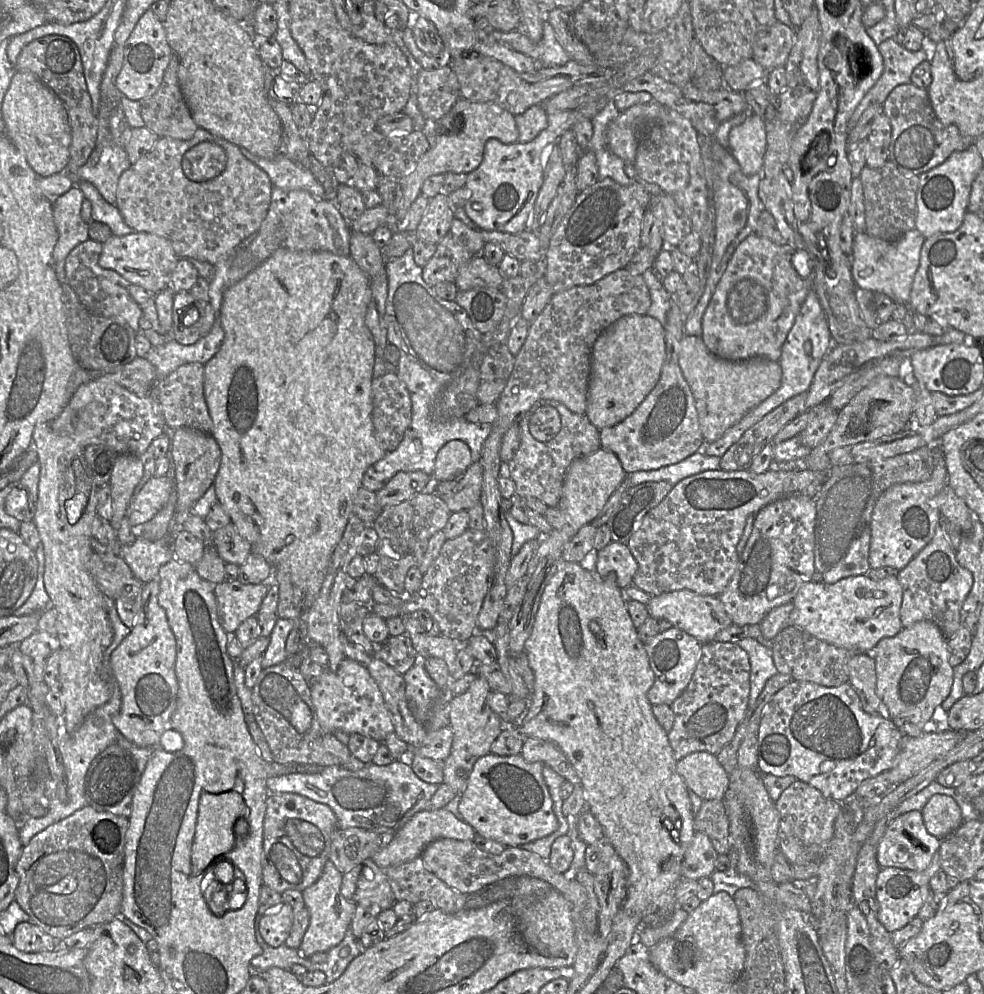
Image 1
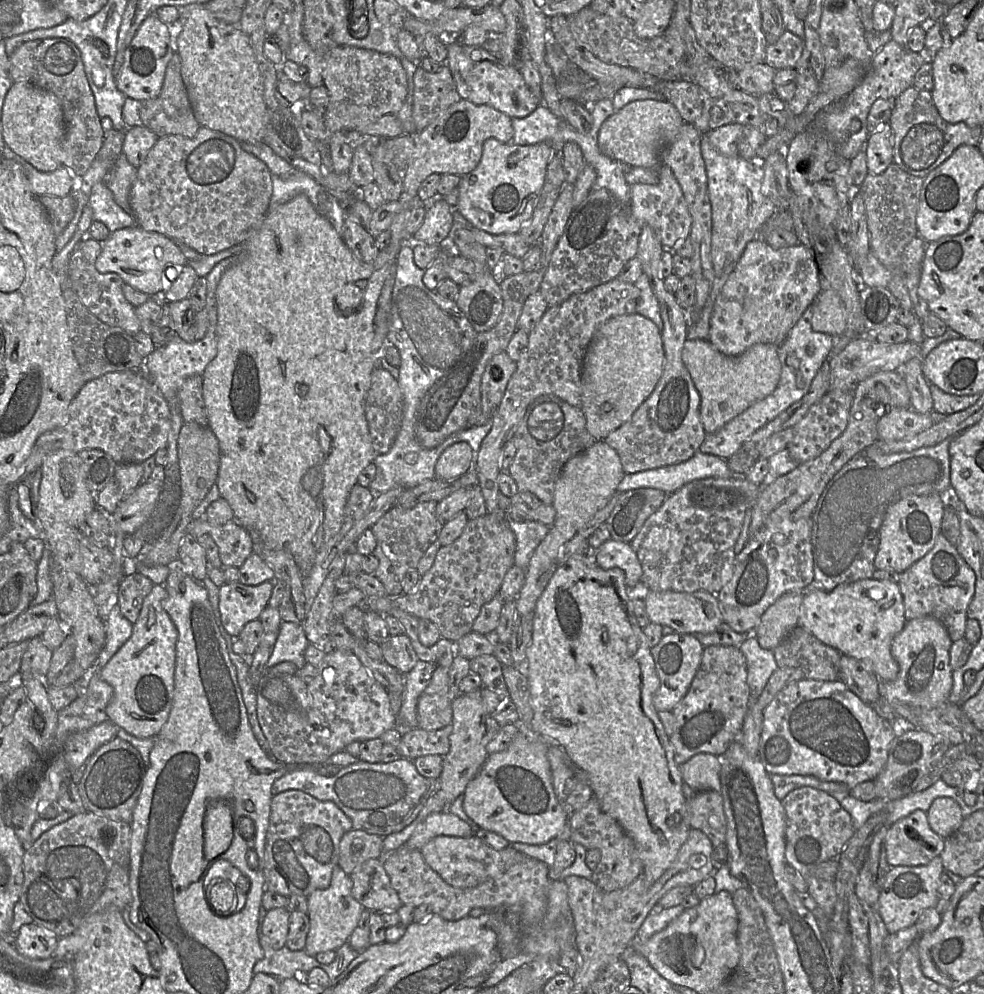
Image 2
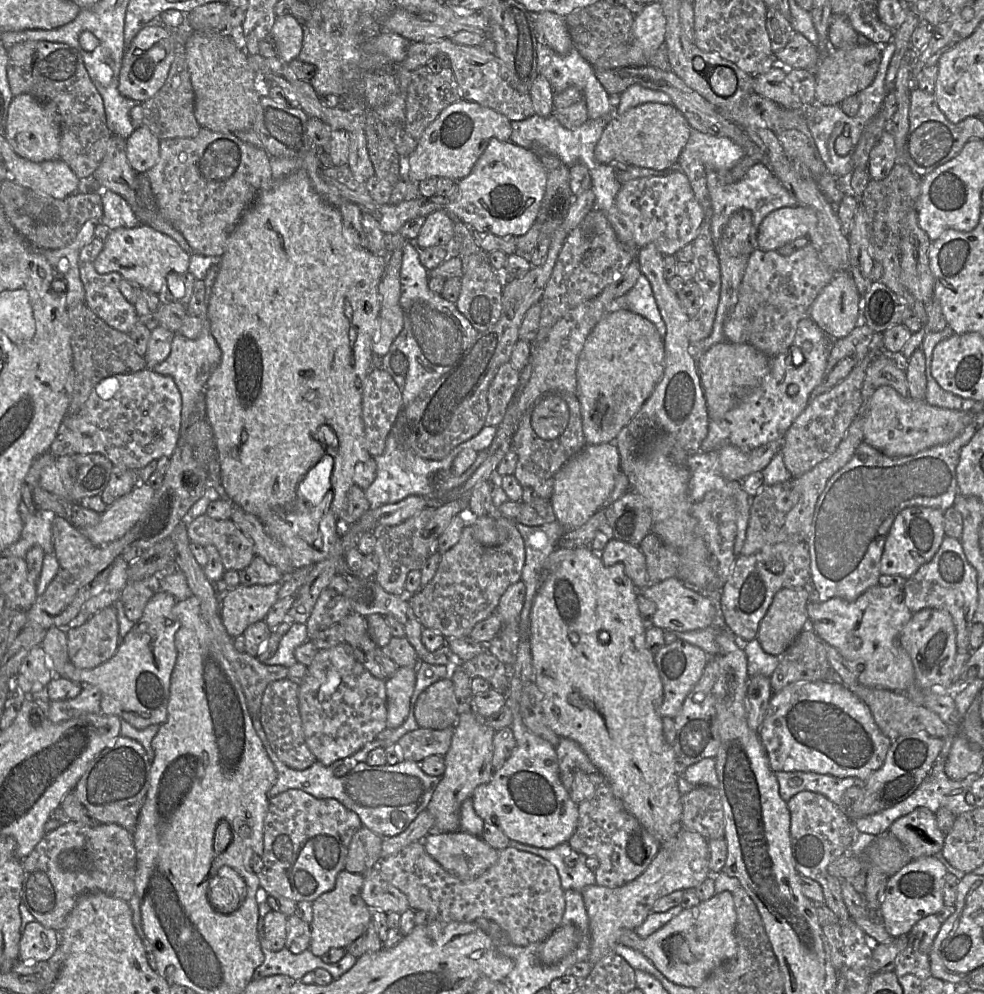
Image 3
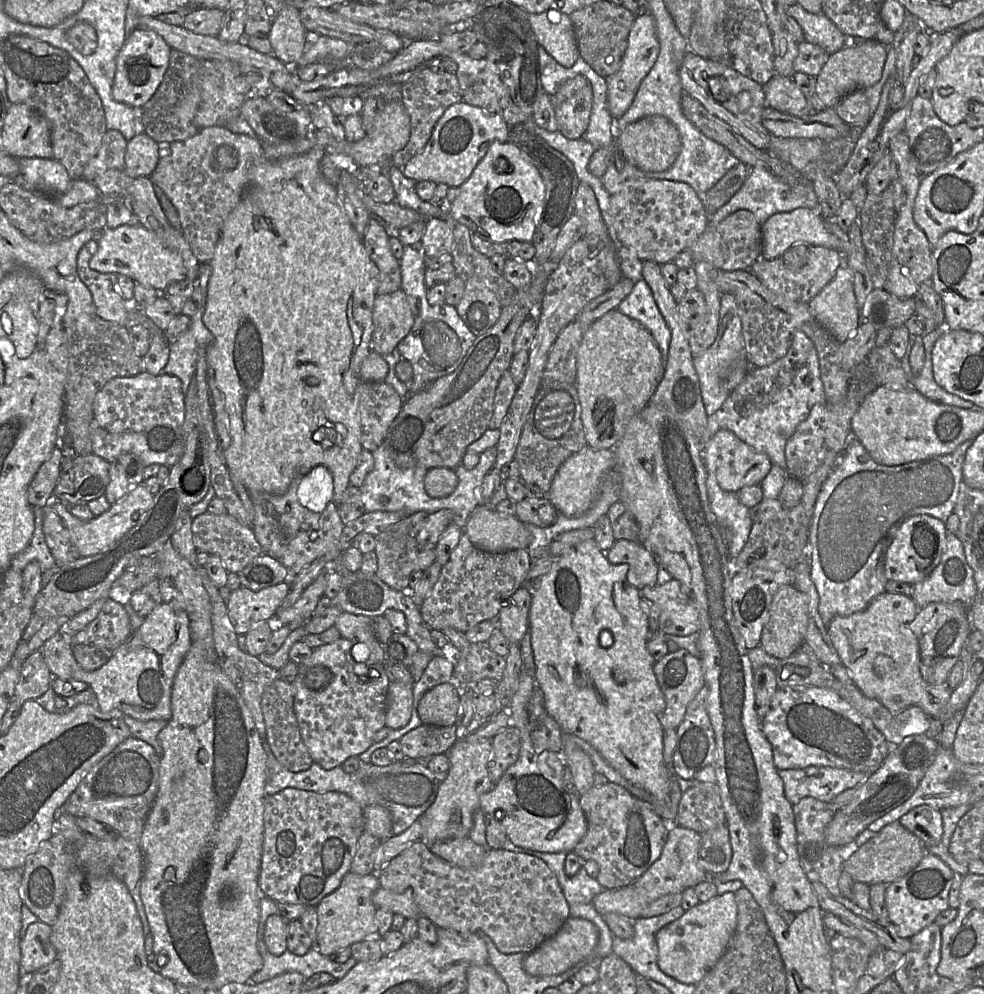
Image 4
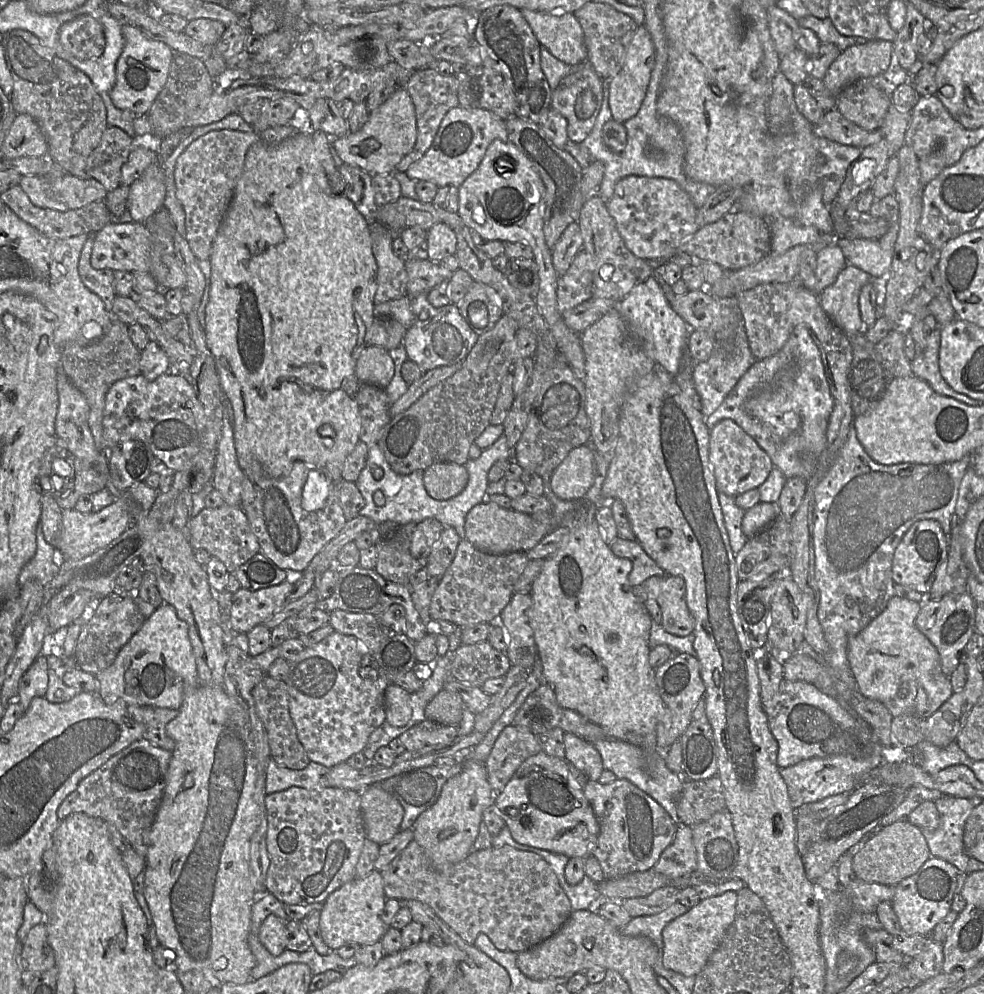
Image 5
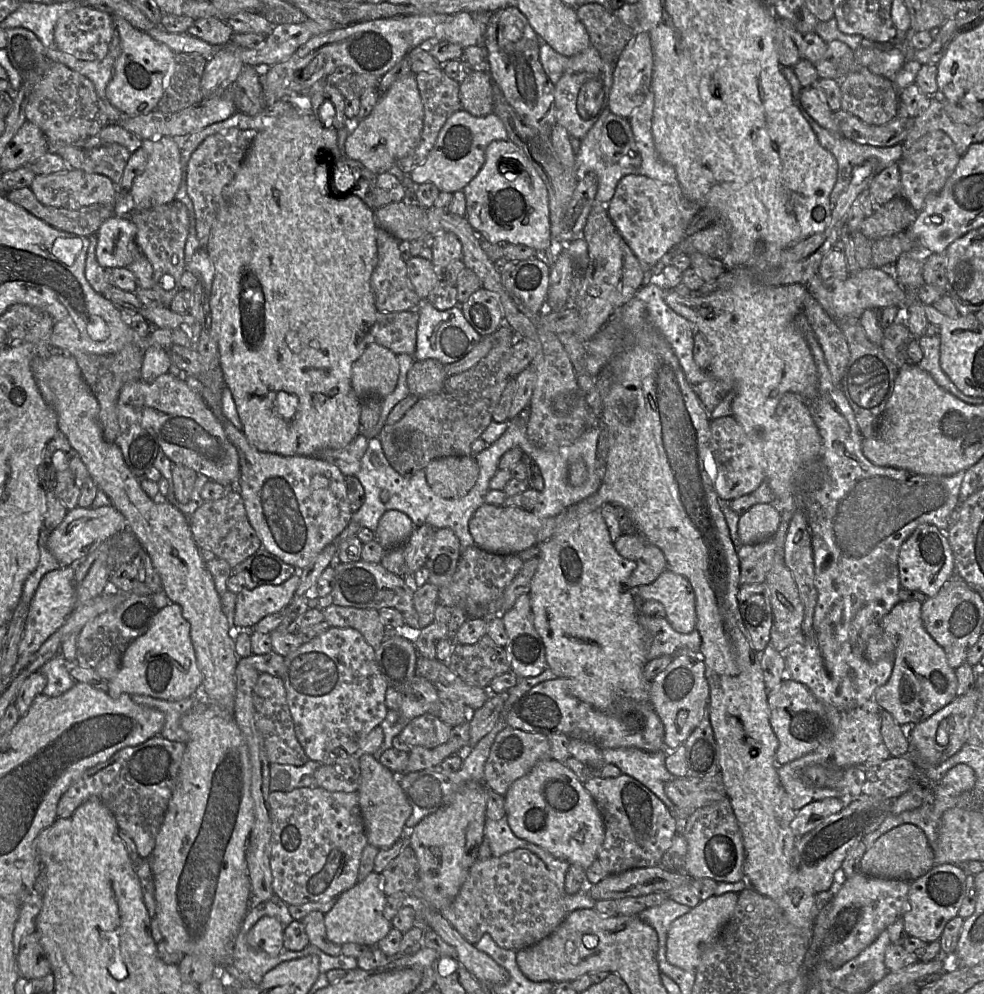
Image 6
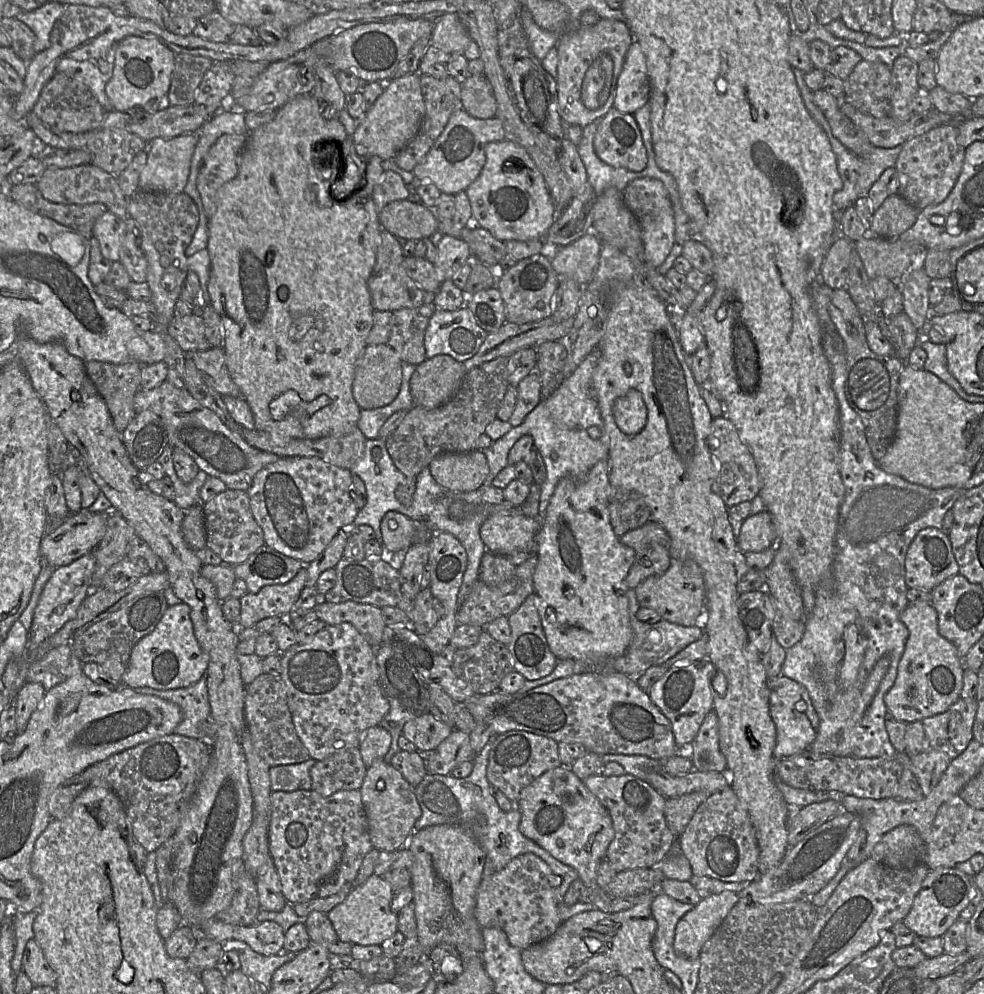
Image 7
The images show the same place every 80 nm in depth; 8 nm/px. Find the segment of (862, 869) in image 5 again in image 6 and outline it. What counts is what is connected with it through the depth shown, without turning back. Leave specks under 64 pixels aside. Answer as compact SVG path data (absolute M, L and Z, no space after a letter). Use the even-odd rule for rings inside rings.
M907 823L881 835L865 851L860 863L860 872L880 879L913 881L927 873L934 865L934 853L926 835L919 827Z

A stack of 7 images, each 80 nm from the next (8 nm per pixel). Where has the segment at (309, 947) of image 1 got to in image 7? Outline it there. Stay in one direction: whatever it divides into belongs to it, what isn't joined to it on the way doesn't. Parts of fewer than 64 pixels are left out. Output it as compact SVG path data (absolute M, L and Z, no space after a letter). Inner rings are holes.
M375 874L362 885L354 887L341 903L326 913L340 940L369 946L381 945L392 937L398 931L398 913L390 908L393 894L390 884Z

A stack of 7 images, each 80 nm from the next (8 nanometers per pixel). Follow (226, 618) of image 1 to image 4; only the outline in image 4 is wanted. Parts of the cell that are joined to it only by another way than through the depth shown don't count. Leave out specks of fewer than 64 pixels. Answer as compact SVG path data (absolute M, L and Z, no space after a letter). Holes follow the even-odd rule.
M287 580L258 591L242 586L232 590L226 607L233 631L237 635L246 634L258 623L272 621L290 589Z

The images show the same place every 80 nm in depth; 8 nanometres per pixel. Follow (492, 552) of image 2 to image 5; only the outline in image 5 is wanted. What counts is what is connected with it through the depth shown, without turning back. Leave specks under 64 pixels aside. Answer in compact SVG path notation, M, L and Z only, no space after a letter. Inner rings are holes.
M461 539L451 565L432 596L429 609L431 620L448 620L461 628L481 622L497 622L528 562L526 552L489 554L478 550L467 539Z

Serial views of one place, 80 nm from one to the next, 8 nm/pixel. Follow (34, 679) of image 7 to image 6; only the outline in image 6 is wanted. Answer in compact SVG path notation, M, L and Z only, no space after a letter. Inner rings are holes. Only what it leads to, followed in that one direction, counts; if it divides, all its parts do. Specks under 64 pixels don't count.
M60 653L43 664L38 669L47 679L42 694L57 697L72 688L75 681L70 676L70 668L71 666Z

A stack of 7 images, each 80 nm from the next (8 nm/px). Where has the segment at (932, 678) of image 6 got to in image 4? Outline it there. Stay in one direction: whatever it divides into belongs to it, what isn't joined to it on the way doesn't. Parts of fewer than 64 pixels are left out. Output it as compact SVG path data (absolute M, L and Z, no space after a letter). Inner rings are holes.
M885 591L863 611L834 617L827 632L842 664L865 697L878 700L892 714L917 706L927 715L938 718L952 690L948 685L931 685L921 675L919 643L910 629L918 611L911 597Z

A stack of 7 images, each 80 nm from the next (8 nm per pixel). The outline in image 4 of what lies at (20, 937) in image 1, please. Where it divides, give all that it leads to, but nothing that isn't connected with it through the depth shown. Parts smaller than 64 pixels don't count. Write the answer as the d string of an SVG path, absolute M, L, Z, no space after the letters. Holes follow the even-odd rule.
M41 921L28 926L20 939L20 966L23 974L32 975L57 958L56 949L50 941L51 931L51 926Z

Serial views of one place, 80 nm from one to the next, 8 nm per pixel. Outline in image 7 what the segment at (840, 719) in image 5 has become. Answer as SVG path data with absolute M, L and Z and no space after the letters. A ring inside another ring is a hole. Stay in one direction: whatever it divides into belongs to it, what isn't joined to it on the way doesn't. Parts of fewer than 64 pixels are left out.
M783 675L768 679L768 688L770 716L776 727L776 745L773 750L775 761L808 751L816 739L820 724L808 690Z

